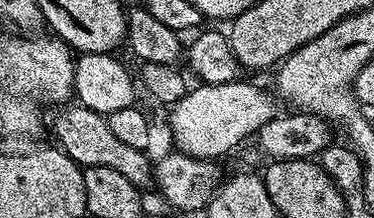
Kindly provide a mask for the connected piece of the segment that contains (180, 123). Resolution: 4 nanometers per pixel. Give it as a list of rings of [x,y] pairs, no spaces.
[[[238,80],[227,84],[194,85],[178,102],[173,103],[169,114],[169,130],[178,151],[192,158],[221,160],[244,138],[252,139],[267,124],[267,120],[277,117],[279,102],[272,93],[253,82]]]

